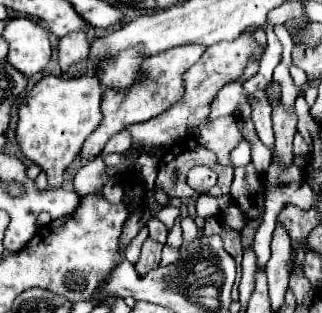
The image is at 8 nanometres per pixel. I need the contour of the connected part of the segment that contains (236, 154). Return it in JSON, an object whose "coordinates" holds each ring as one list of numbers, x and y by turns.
{"coordinates":[[241,140,239,146,231,152,229,158,231,158,231,164,233,164,233,166,245,166,245,164,249,164,249,162,251,162,251,148,249,148,249,142]]}

